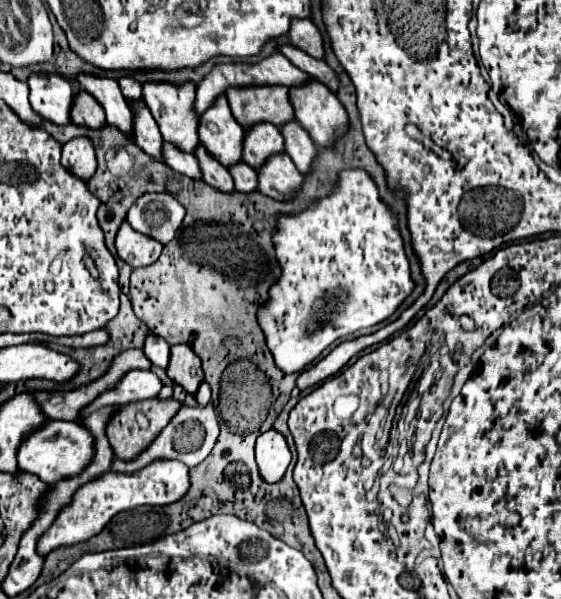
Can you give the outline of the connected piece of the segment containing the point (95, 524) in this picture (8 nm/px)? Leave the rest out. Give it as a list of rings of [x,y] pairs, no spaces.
[[[157,461],[153,465],[147,465],[143,471],[137,471],[133,475],[121,475],[121,473],[105,473],[101,479],[95,479],[93,483],[83,485],[69,507],[61,511],[57,521],[51,525],[51,529],[39,539],[39,551],[41,555],[47,555],[59,545],[73,545],[91,539],[109,523],[109,519],[127,509],[135,509],[139,505],[171,505],[185,497],[189,491],[189,469],[183,463],[177,461]]]

